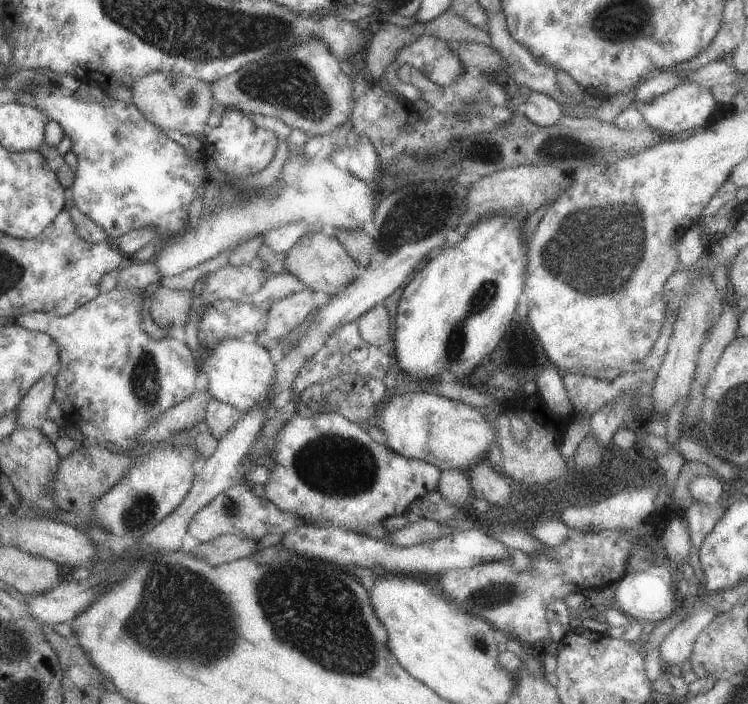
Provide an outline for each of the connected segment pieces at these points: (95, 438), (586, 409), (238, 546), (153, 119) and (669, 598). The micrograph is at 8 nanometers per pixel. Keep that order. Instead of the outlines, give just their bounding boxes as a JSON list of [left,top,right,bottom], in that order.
[[14,288,196,453],[561,368,656,418],[190,534,257,566],[131,72,211,137],[613,564,679,624]]

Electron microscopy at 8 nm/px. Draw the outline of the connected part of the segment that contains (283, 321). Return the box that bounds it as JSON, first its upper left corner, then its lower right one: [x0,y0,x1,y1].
[253,289,314,352]

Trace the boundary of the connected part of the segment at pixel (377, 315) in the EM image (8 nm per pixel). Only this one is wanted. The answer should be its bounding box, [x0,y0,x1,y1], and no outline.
[356,304,392,350]

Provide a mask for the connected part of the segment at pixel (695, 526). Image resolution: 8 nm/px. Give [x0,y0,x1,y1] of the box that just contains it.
[679,501,724,548]

